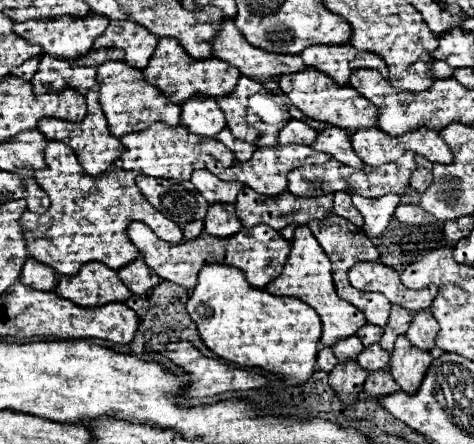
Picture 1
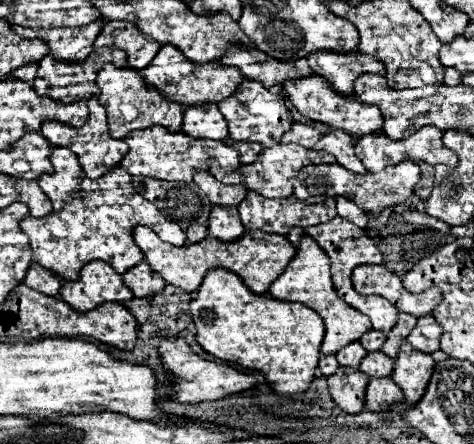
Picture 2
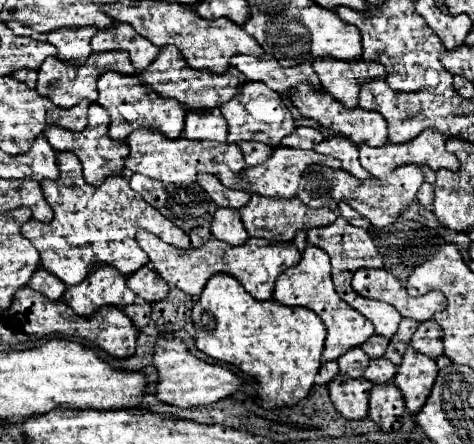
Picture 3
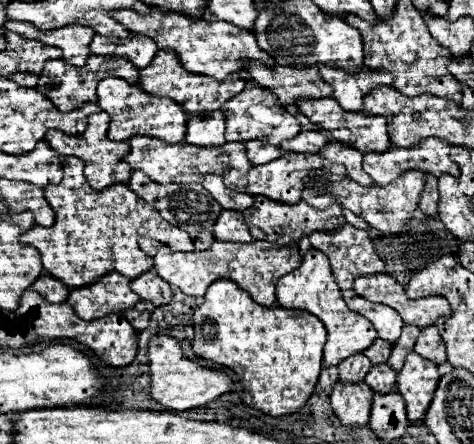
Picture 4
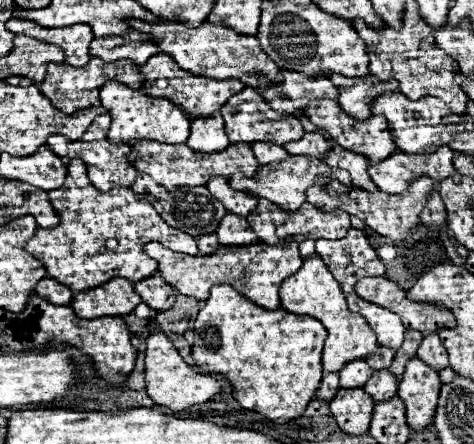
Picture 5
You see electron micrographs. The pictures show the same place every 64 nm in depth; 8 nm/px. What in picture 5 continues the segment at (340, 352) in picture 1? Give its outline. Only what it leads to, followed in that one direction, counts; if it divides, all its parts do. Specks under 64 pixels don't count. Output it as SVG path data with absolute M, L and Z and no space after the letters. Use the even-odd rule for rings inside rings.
M352 360L340 370L340 386L342 388L364 386L370 374L372 374L372 368L368 368L366 360Z

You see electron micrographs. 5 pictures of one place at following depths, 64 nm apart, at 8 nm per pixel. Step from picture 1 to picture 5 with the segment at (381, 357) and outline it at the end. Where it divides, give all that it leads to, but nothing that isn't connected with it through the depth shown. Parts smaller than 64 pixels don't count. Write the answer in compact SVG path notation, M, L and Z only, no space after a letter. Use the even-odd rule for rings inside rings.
M380 370L380 372L372 372L372 376L368 378L368 384L364 386L364 390L376 400L388 400L396 394L398 390L398 378L392 376L390 370Z

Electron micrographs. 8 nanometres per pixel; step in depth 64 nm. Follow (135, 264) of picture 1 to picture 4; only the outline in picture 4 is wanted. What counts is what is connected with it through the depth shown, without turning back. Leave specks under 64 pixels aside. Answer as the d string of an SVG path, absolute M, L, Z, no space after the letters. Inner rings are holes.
M148 270L144 274L140 274L138 278L132 280L132 290L142 298L152 302L154 306L162 306L168 304L172 298L172 288L154 272Z

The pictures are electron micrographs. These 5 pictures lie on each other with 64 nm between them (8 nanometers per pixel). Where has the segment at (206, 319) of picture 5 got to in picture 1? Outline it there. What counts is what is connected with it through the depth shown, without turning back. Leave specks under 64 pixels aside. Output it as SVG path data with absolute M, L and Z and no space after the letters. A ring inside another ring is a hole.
M206 264L198 272L198 284L186 302L186 310L196 322L204 344L216 356L242 368L262 368L278 374L290 386L302 384L312 376L322 324L316 312L302 300L252 288L238 268Z

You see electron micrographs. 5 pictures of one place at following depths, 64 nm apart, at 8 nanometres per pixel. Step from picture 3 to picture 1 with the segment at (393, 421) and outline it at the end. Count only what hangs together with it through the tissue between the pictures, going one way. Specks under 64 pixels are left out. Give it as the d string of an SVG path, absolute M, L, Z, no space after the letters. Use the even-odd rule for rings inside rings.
M384 368L384 372L370 372L368 380L364 382L364 392L368 398L380 398L384 394L392 394L400 390L400 386L394 382L392 374Z

